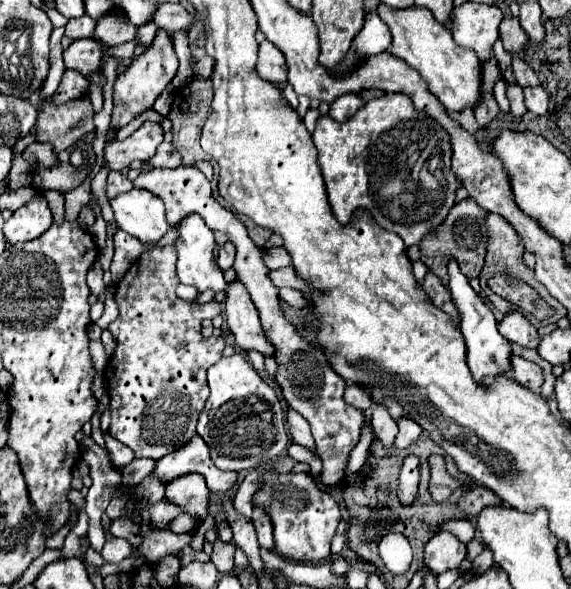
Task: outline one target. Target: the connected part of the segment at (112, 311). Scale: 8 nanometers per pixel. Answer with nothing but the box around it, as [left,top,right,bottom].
[96,288,119,329]

